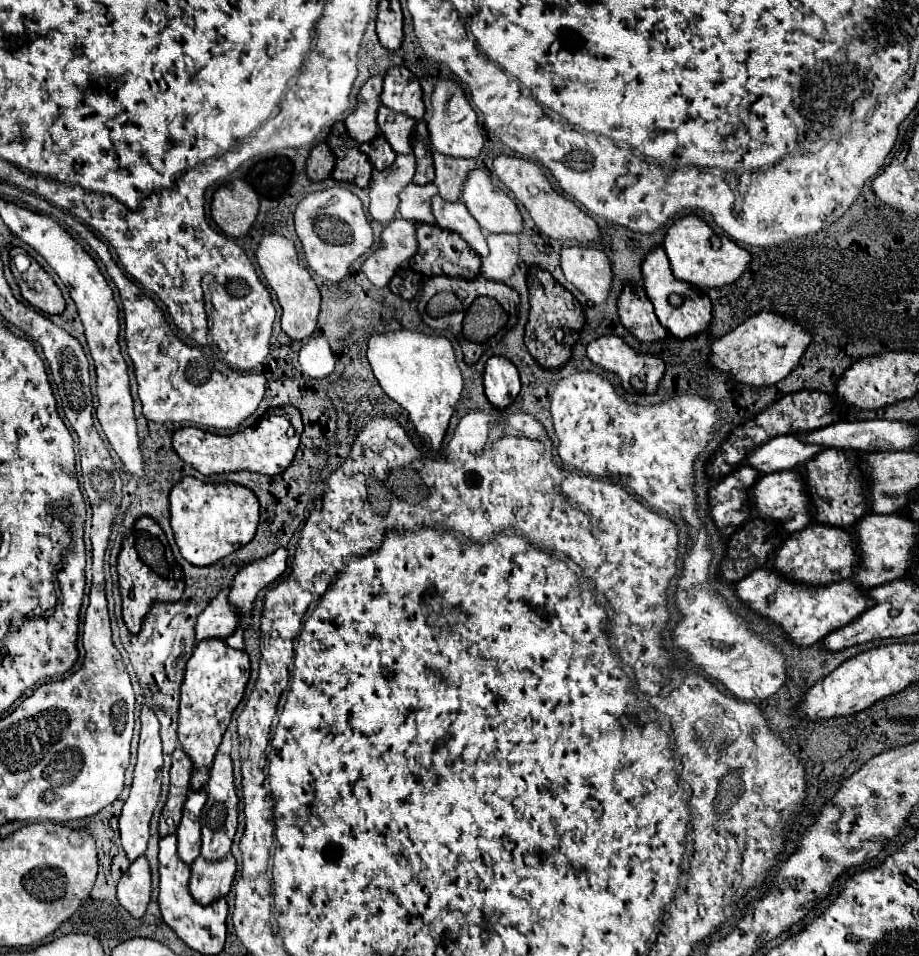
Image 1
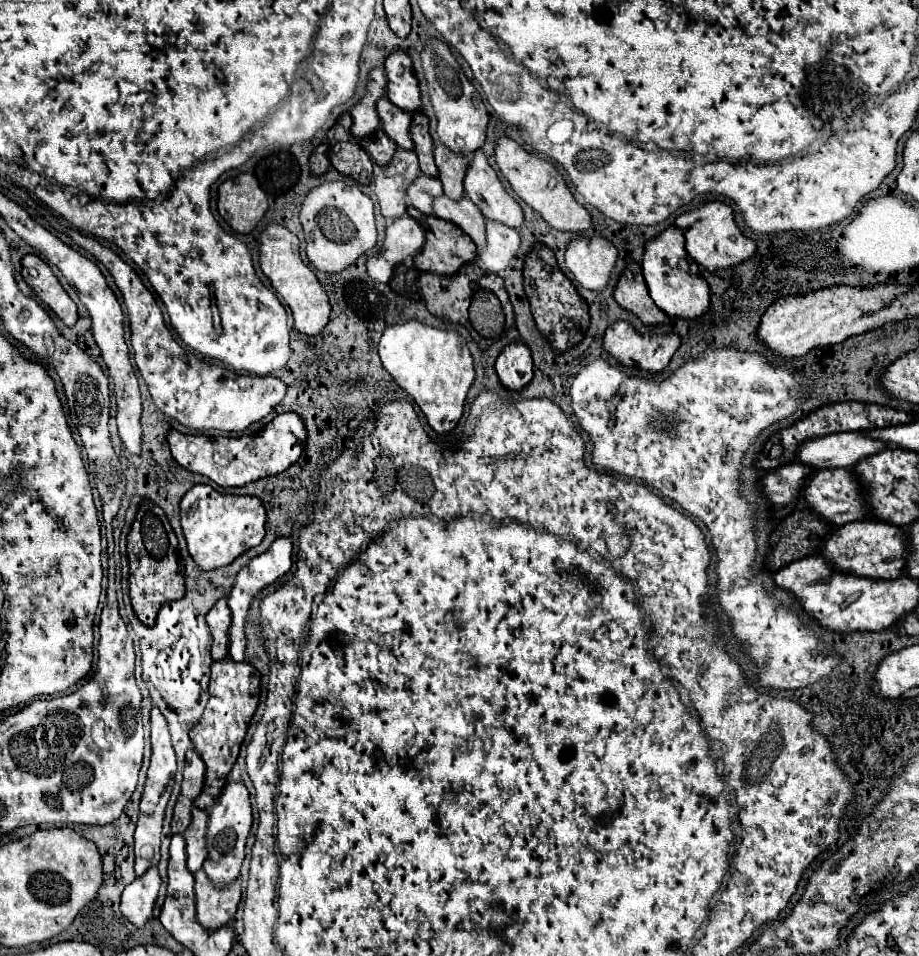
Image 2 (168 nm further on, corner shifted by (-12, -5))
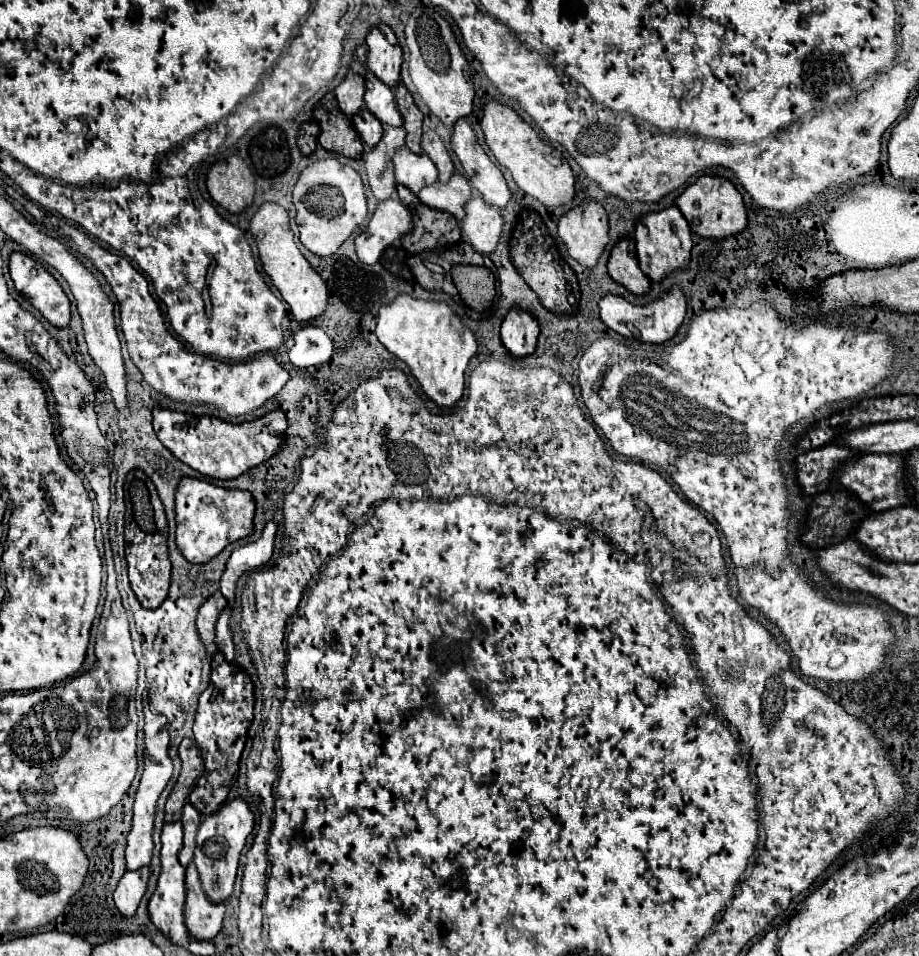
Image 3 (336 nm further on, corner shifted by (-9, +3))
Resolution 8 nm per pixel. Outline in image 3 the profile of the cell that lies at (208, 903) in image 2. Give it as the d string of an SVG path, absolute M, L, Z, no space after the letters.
M194 864L186 868L186 926L190 934L198 940L212 940L220 928L226 912L226 904L210 902L206 894L202 894L202 884L198 882L198 870Z

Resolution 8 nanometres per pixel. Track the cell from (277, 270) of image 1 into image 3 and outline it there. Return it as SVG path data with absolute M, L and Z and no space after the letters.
M262 204L254 218L250 220L250 232L258 246L258 256L264 266L264 272L272 278L274 286L280 290L282 298L290 304L290 310L298 322L312 320L320 316L328 306L328 292L324 280L316 274L316 270L308 264L308 260L300 254L294 234L288 224L288 212L278 204Z

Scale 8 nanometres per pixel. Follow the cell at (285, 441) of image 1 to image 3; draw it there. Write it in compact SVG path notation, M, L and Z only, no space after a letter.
M154 408L154 432L160 442L190 468L218 480L236 478L250 468L270 460L282 448L282 442L286 442L286 426L286 414L280 410L268 412L254 422L228 424L220 418L204 416L198 420L180 412Z

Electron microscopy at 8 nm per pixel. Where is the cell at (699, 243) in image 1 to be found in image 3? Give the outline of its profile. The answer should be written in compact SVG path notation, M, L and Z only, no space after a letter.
M700 176L678 196L676 206L686 216L692 232L700 238L728 238L730 234L740 234L748 224L740 192L734 184L718 176Z

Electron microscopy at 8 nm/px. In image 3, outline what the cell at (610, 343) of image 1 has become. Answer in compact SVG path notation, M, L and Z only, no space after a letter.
M674 288L668 296L656 300L648 306L632 306L630 302L626 302L620 296L604 296L600 300L600 320L610 330L614 330L616 334L622 334L622 336L628 336L628 332L632 334L632 330L636 330L636 336L646 344L662 344L662 342L670 340L678 332L678 328L684 320L684 314L686 314L686 300L678 288Z

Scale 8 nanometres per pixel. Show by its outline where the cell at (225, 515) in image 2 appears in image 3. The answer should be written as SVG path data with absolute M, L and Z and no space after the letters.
M182 478L176 490L176 544L192 564L206 564L228 544L254 532L254 498L246 490L226 490L198 478Z

